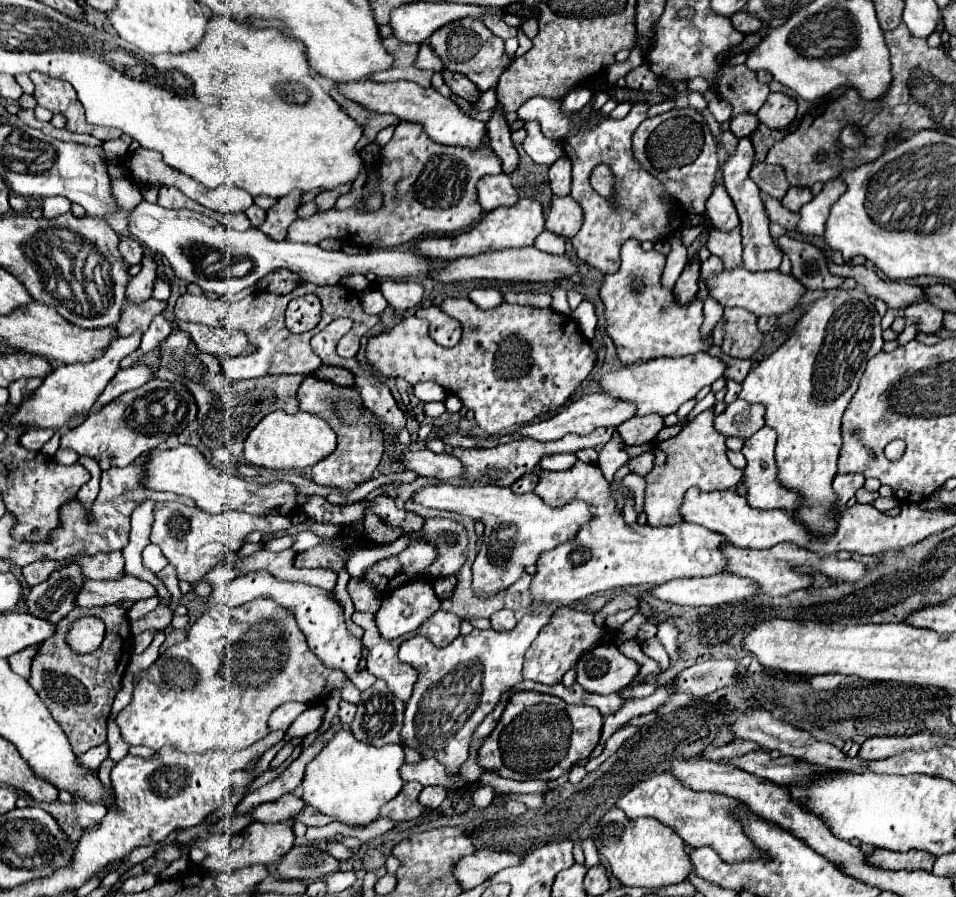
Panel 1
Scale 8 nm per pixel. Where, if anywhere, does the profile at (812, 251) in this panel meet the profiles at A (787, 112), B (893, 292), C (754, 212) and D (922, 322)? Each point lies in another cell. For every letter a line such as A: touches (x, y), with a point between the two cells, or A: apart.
A: apart
B: touches (834, 273)
C: touches (779, 248)
D: apart

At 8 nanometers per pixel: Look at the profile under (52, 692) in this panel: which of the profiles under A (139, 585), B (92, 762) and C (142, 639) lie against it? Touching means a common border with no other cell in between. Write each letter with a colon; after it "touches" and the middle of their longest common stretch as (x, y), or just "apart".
A: touches (98, 606)
B: touches (92, 748)
C: touches (132, 645)

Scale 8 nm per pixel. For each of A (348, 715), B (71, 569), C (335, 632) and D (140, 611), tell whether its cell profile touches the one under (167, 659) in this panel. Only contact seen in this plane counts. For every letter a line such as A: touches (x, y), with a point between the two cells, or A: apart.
A: touches (349, 701)
B: apart
C: touches (305, 637)
D: apart

